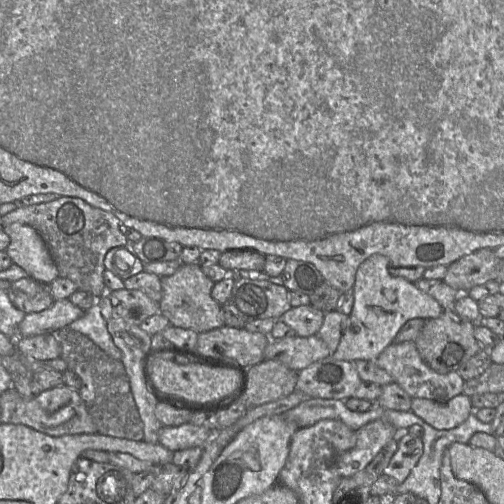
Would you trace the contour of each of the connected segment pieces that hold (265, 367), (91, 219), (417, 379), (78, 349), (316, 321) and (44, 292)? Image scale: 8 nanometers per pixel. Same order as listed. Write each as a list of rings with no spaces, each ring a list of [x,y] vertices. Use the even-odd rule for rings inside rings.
[[[273,359],[248,367],[245,393],[247,410],[251,407],[273,402],[296,390],[298,372]]]
[[[61,196],[50,202],[17,208],[1,217],[3,228],[14,222],[34,228],[45,242],[59,276],[71,280],[78,290],[95,298],[107,292],[104,283],[104,260],[107,252],[115,247],[130,247],[115,215],[77,197]]]
[[[413,341],[392,343],[376,358],[375,364],[390,374],[412,398],[425,398],[445,403],[463,393],[465,381],[458,372],[441,374],[430,368],[421,358]]]
[[[68,327],[57,331],[56,338],[61,344],[61,358],[66,362],[67,369],[77,374],[82,381],[79,394],[97,428],[97,433],[142,441],[144,437],[143,422],[122,361],[113,359],[89,337]]]
[[[311,305],[291,307],[278,320],[289,326],[297,336],[309,337],[318,333],[324,320],[324,312]]]
[[[30,276],[12,282],[7,293],[12,304],[25,314],[43,311],[54,302],[51,285]]]

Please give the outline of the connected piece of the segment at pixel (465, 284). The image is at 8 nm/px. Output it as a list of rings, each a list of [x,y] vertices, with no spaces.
[[[481,248],[447,266],[442,280],[460,294],[467,293],[474,286],[497,280],[502,260],[493,249]]]

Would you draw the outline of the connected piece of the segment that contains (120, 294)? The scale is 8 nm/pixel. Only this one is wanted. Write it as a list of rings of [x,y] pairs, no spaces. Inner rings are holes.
[[[123,288],[108,291],[108,296],[118,314],[131,325],[139,326],[159,312],[159,303],[140,290]]]

